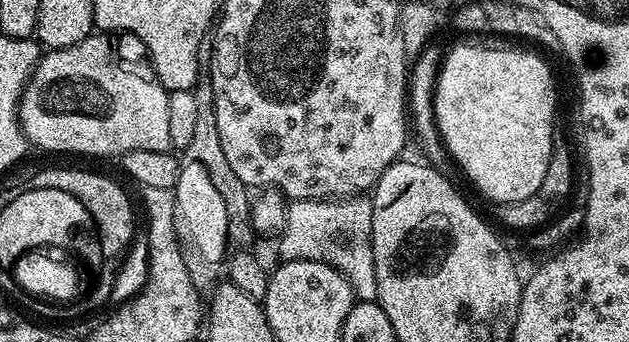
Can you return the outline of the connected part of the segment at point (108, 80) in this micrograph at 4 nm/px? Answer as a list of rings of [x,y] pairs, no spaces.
[[[94,34],[75,46],[46,51],[38,59],[17,105],[17,119],[21,121],[21,130],[30,145],[38,144],[49,152],[82,152],[85,156],[119,156],[135,150],[170,151],[171,129],[167,123],[169,92],[152,75],[128,72],[117,61],[109,40],[112,39]]]

